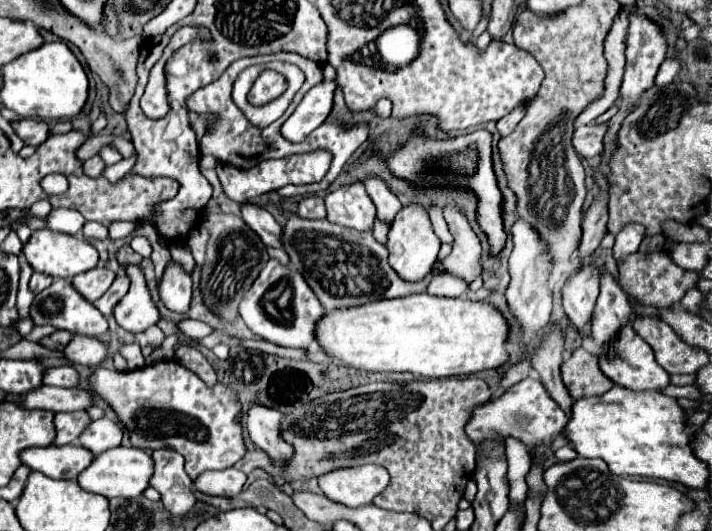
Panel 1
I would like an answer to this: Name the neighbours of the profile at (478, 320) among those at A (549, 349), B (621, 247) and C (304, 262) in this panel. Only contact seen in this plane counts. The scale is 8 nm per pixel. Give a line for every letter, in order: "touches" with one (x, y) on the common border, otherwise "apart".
A: apart
B: apart
C: touches (376, 300)

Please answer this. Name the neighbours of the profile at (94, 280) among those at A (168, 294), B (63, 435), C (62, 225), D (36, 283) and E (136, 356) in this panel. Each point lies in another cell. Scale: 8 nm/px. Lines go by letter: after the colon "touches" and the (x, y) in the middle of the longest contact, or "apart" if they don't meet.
A: apart
B: apart
C: apart
D: apart
E: apart

